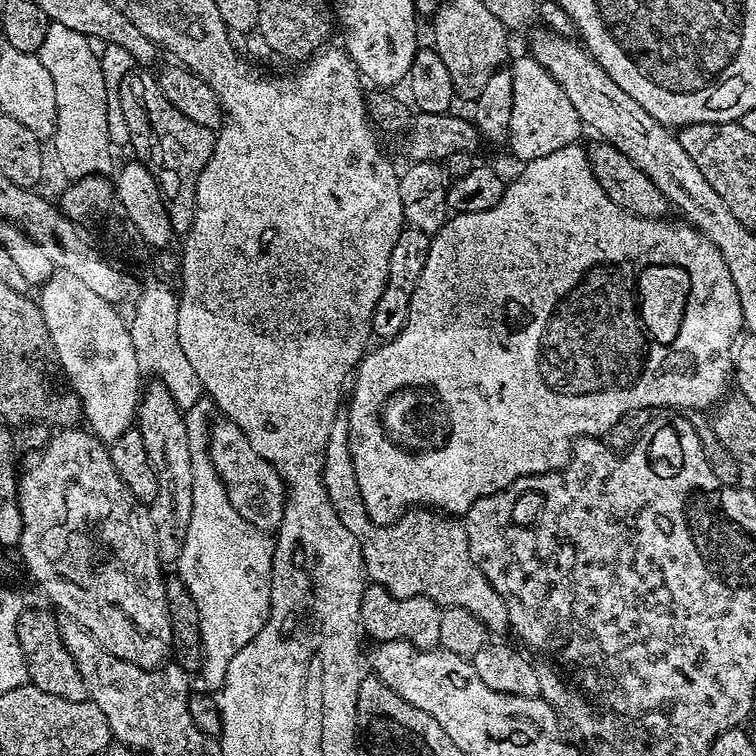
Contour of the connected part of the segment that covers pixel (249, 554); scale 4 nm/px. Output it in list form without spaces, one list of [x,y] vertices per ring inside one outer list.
[[[201,398],[192,408],[184,412],[186,422],[186,438],[190,438],[190,466],[194,470],[194,510],[190,510],[190,530],[186,530],[186,542],[182,546],[182,554],[176,570],[178,578],[186,586],[188,593],[200,611],[200,633],[202,634],[202,677],[205,689],[223,689],[226,678],[226,666],[230,666],[230,658],[246,646],[262,630],[268,621],[270,611],[270,582],[272,581],[272,550],[269,537],[261,532],[234,506],[230,506],[230,498],[226,494],[226,486],[218,478],[218,470],[214,470],[214,462],[208,453],[208,433],[210,421],[214,416],[214,405],[211,400]]]

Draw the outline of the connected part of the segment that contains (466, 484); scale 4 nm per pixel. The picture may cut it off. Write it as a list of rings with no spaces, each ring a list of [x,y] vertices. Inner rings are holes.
[[[574,143],[570,146],[566,146],[562,150],[554,150],[554,154],[546,154],[546,158],[534,158],[533,160],[527,161],[527,163],[521,167],[524,169],[521,170],[520,177],[518,177],[513,184],[511,182],[505,187],[501,200],[498,201],[492,209],[482,210],[481,213],[457,212],[449,218],[442,226],[442,230],[432,236],[430,254],[422,266],[422,278],[418,278],[418,286],[414,290],[414,298],[410,302],[410,318],[402,330],[402,334],[398,334],[392,340],[376,346],[380,348],[373,347],[371,350],[365,352],[359,364],[356,365],[354,379],[350,384],[350,395],[346,400],[346,412],[348,408],[348,413],[346,413],[348,422],[348,445],[352,448],[354,474],[358,478],[360,497],[366,506],[369,518],[376,524],[391,524],[392,521],[401,515],[409,506],[427,506],[445,514],[467,513],[468,508],[474,506],[474,502],[478,502],[478,498],[500,492],[506,486],[510,486],[514,483],[518,478],[522,478],[523,476],[537,476],[540,472],[554,472],[557,468],[564,467],[569,458],[572,457],[573,444],[575,444],[581,436],[603,437],[605,435],[603,432],[610,431],[623,416],[628,416],[631,412],[640,412],[643,408],[660,408],[656,410],[688,410],[684,408],[710,407],[709,409],[711,409],[713,406],[719,405],[721,401],[725,399],[726,393],[729,391],[729,389],[727,390],[728,384],[730,388],[730,373],[733,371],[734,345],[737,343],[738,337],[744,328],[744,315],[742,314],[742,306],[738,302],[738,290],[734,286],[734,278],[730,278],[730,270],[726,266],[722,254],[698,229],[693,228],[692,225],[687,222],[681,222],[679,219],[676,219],[677,221],[672,220],[673,218],[657,218],[651,220],[645,216],[635,216],[626,210],[622,210],[614,202],[610,202],[606,190],[602,190],[602,186],[594,178],[592,167],[588,161],[587,151],[585,151],[583,147],[580,147],[581,145],[579,143]],[[471,364],[501,364],[504,368],[508,368],[512,364],[513,370],[520,375],[520,392],[510,393],[508,396],[509,404],[507,404],[507,402],[504,401],[502,393],[491,392],[490,389],[484,388],[482,381],[459,380],[458,374],[452,368],[468,368]],[[432,380],[448,380],[448,384],[436,384],[436,389],[440,388],[440,392],[444,392],[444,400],[448,400],[448,404],[452,404],[452,416],[456,416],[456,436],[452,436],[452,444],[448,444],[448,448],[444,448],[444,452],[436,452],[436,456],[420,456],[420,476],[412,476],[412,472],[416,472],[416,464],[412,464],[412,460],[408,460],[408,456],[404,456],[404,460],[400,460],[400,476],[404,476],[404,472],[408,472],[408,480],[376,480],[376,472],[372,472],[372,468],[376,468],[376,420],[372,420],[372,416],[376,416],[376,400],[380,400],[380,396],[384,396],[384,392],[392,392],[392,388],[396,388],[396,384],[432,384]],[[364,436],[368,436],[368,456],[372,456],[372,464],[364,464]]]

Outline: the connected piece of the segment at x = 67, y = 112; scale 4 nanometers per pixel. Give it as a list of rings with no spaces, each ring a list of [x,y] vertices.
[[[49,23],[46,30],[46,42],[42,42],[38,53],[42,66],[50,70],[50,78],[54,78],[54,98],[58,102],[58,118],[56,132],[50,141],[51,147],[56,147],[56,160],[60,168],[75,182],[85,176],[99,176],[113,171],[112,153],[107,132],[107,92],[103,81],[102,66],[97,49],[92,49],[93,41],[67,26]]]

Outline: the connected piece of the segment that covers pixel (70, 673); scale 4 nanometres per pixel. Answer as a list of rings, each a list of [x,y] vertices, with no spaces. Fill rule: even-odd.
[[[25,607],[18,618],[18,646],[24,655],[28,678],[34,686],[38,686],[38,690],[46,690],[46,694],[54,694],[70,702],[82,702],[89,699],[88,687],[86,682],[82,682],[82,674],[74,658],[70,658],[70,650],[66,650],[62,642],[57,613],[52,612],[44,608]]]

